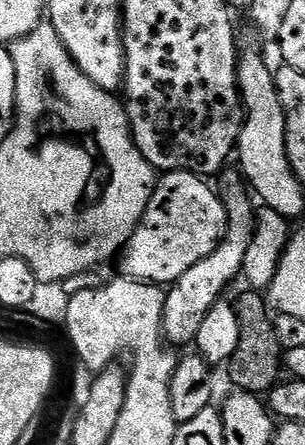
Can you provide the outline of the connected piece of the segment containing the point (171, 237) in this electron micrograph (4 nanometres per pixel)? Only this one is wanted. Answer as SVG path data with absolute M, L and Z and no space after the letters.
M172 172L155 185L154 194L150 197L148 208L142 217L142 223L134 229L134 234L127 240L124 249L121 251L122 258L121 277L135 278L137 282L151 282L153 286L163 288L169 287L188 268L200 264L200 260L208 260L212 252L222 242L226 235L226 209L222 203L219 191L209 186L207 179L201 174L192 172Z

